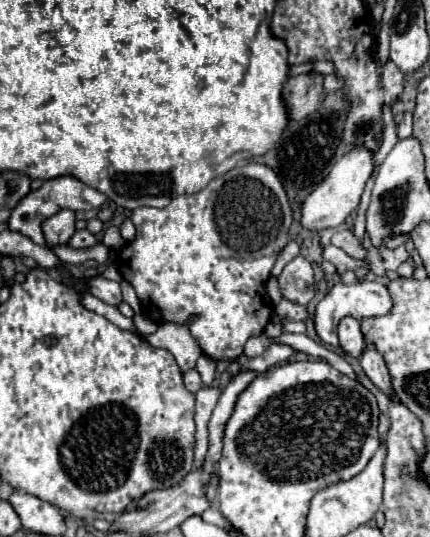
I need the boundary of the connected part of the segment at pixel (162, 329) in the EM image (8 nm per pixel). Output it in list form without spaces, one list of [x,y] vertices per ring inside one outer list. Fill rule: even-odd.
[[[165,322],[157,328],[155,334],[147,334],[143,338],[155,348],[169,350],[175,356],[181,372],[193,370],[201,356],[201,348],[189,334],[187,326],[173,326],[171,322]]]

